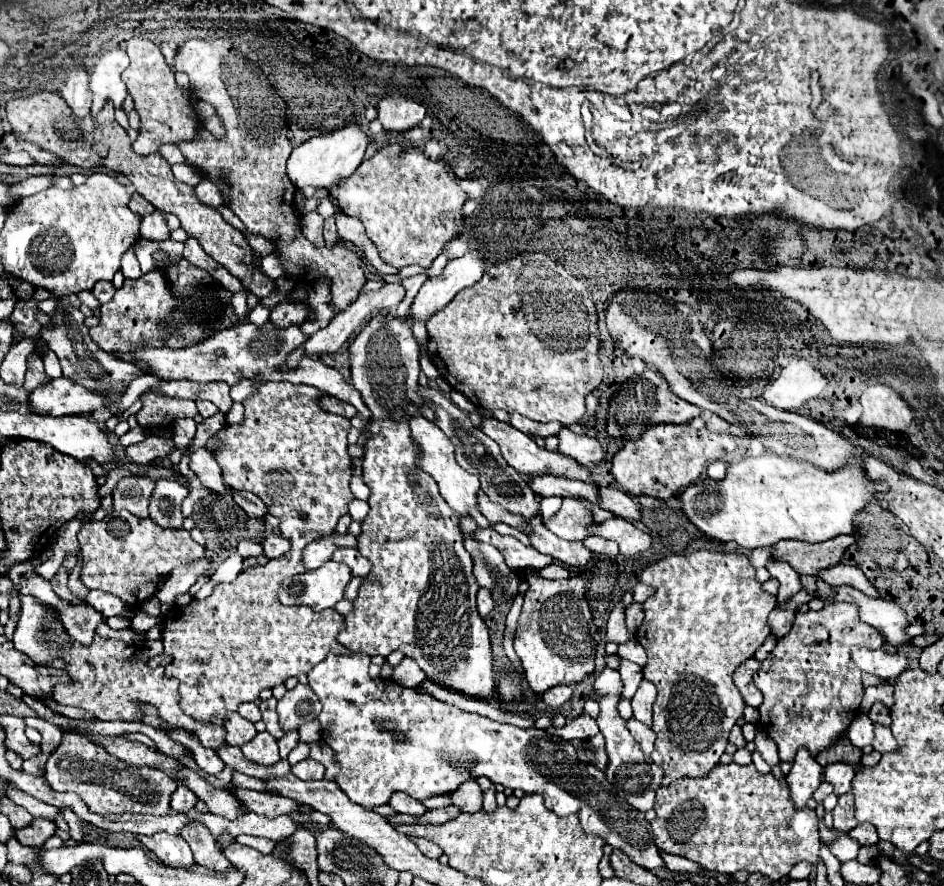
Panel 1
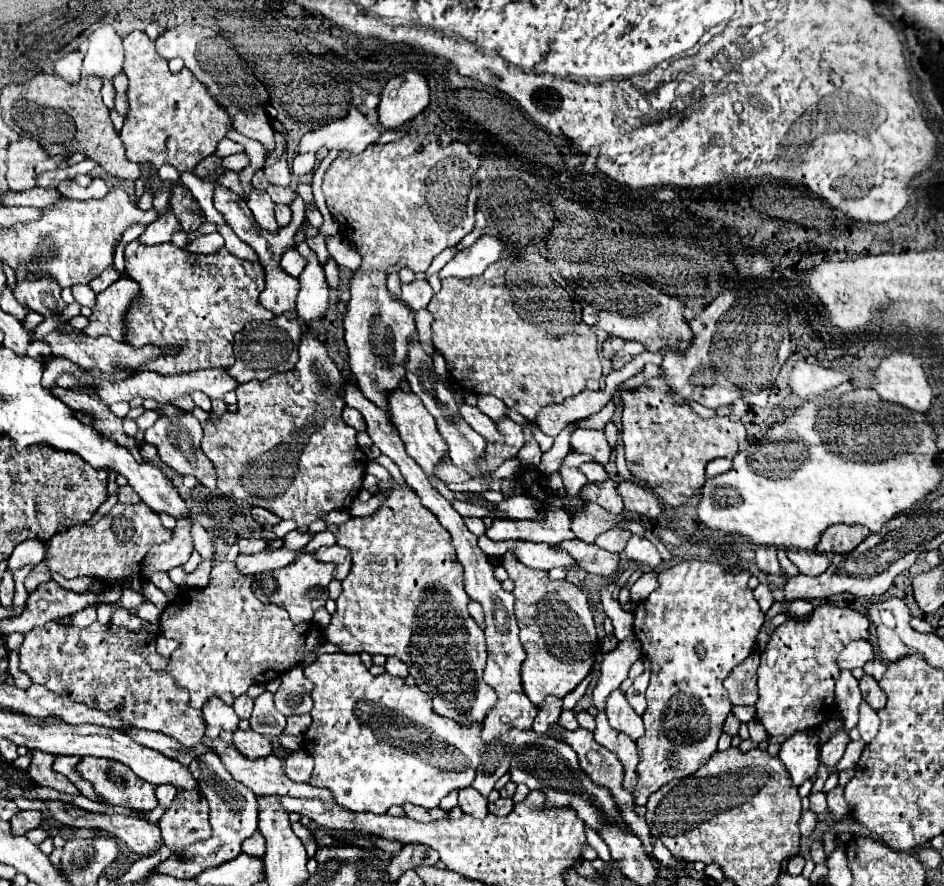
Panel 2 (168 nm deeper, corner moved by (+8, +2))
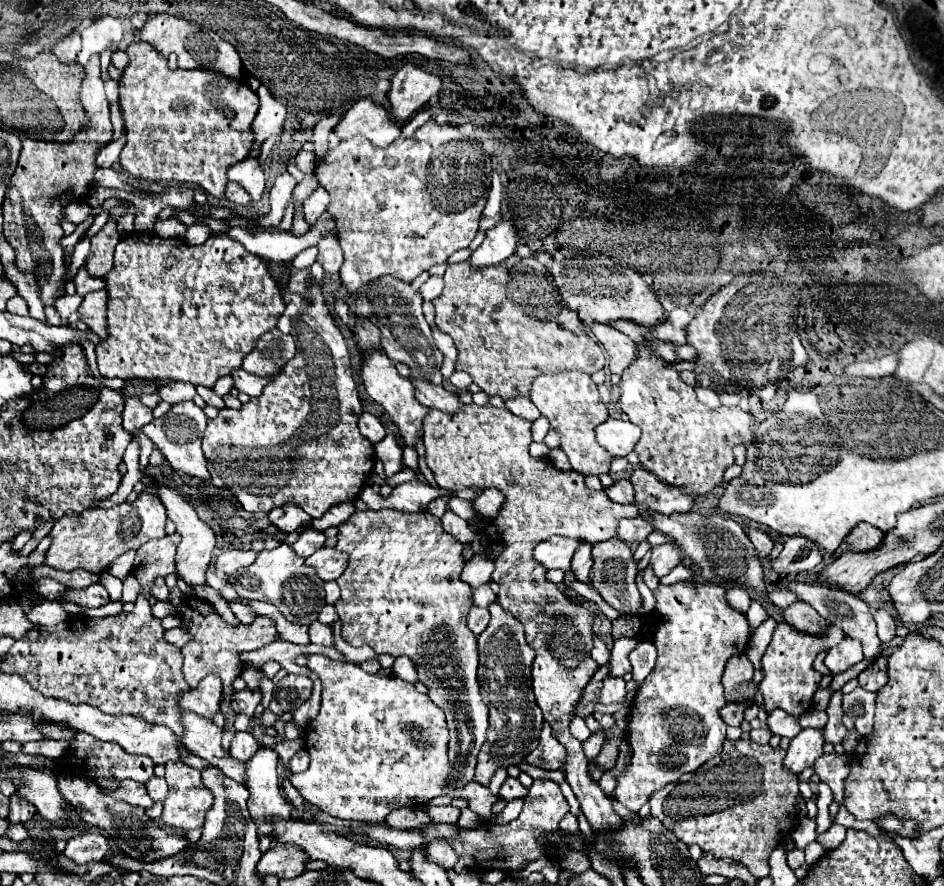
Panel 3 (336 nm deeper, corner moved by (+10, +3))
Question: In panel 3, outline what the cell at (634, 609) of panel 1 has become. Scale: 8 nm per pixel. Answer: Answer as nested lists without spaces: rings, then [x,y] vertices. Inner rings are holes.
[[[610,538],[606,542],[596,542],[592,546],[592,570],[590,570],[590,582],[600,592],[600,596],[614,606],[616,610],[624,614],[636,614],[640,608],[640,592],[636,588],[636,564],[632,560],[632,550],[628,544],[624,544],[620,538]]]

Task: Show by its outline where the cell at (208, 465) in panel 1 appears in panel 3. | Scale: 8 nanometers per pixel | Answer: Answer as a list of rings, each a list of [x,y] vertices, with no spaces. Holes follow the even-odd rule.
[[[178,402],[168,410],[168,414],[142,426],[142,432],[156,444],[156,448],[164,454],[164,458],[170,462],[170,466],[174,470],[180,470],[190,476],[198,476],[202,480],[210,480],[210,472],[206,468],[206,458],[200,448],[204,430],[206,430],[206,416],[204,416],[202,408],[198,408],[194,402]]]

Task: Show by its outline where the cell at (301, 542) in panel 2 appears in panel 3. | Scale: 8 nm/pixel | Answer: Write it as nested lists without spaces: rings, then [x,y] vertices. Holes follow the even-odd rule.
[[[308,528],[298,536],[298,540],[292,544],[292,548],[298,556],[308,558],[308,556],[312,556],[312,552],[316,552],[320,546],[324,546],[324,540],[326,540],[324,532]]]

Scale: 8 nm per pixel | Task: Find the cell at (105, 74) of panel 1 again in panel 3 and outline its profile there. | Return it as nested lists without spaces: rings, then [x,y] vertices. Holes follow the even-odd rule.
[[[106,16],[106,18],[82,28],[80,36],[82,36],[82,50],[78,54],[78,62],[84,66],[94,54],[100,54],[100,52],[108,50],[110,46],[120,44],[122,24],[116,18]]]

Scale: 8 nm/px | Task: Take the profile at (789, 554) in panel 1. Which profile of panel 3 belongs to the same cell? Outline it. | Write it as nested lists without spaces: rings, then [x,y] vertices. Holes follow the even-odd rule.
[[[856,524],[848,536],[844,538],[844,544],[848,544],[848,550],[854,550],[854,552],[866,552],[866,550],[872,550],[880,544],[880,540],[884,538],[884,532],[880,532],[878,528],[872,528],[870,524]]]

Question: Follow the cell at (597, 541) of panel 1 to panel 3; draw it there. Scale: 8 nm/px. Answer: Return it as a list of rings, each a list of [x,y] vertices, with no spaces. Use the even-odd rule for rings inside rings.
[[[640,516],[638,518],[632,518],[632,520],[620,520],[618,524],[618,538],[624,540],[626,544],[640,544],[646,540],[646,536],[652,532],[652,524],[648,524],[646,520],[642,520]]]

